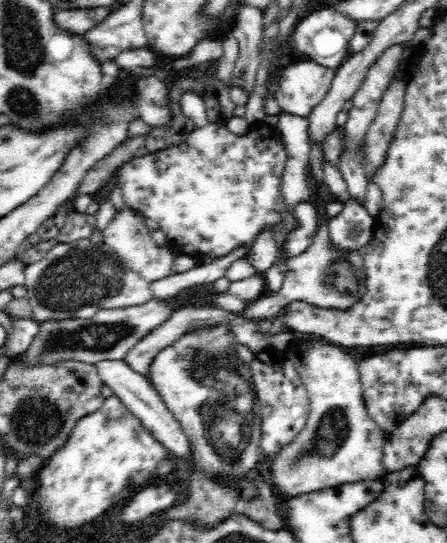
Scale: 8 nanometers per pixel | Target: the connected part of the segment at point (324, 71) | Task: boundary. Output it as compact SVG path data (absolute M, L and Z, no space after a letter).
M292 59L292 65L286 61L279 73L278 89L272 96L278 102L281 111L292 115L308 116L330 89L336 69L329 69L308 60L294 63Z

